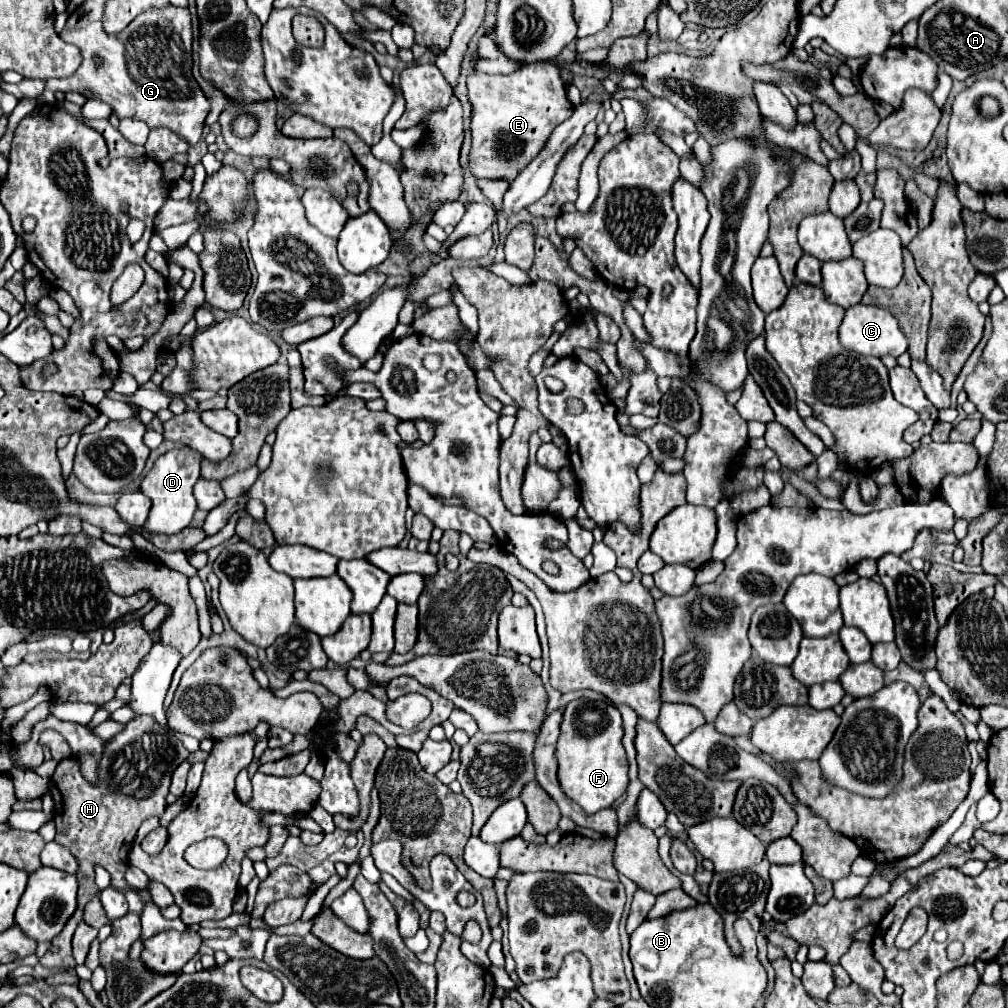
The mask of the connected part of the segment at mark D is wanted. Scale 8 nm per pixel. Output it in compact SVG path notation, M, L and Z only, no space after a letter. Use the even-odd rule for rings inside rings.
M175 447L155 461L155 465L151 467L151 471L145 475L141 483L143 495L147 495L153 503L149 517L143 525L147 533L173 535L189 527L193 513L197 509L197 501L193 497L193 485L199 479L199 461L201 461L201 455L189 447Z

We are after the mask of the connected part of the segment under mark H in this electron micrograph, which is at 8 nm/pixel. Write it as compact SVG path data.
M135 717L131 719L123 731L111 737L105 743L101 761L97 765L97 783L89 783L83 773L77 757L67 757L57 763L57 769L49 781L49 793L55 801L55 823L57 837L55 841L67 847L79 863L75 873L79 881L77 891L77 911L51 941L51 947L41 957L41 965L47 969L76 967L71 955L71 935L81 921L85 903L99 893L95 887L95 865L103 865L111 876L111 886L117 891L127 891L131 885L125 881L125 871L129 865L131 845L135 841L139 825L165 811L165 797L169 793L171 773L179 763L187 759L189 751L181 745L181 741L169 735L153 717Z

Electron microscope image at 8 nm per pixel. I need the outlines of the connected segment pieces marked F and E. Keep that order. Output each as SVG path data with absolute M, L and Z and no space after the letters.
M581 697L571 701L563 709L561 735L555 749L555 757L559 763L557 777L563 793L589 815L597 813L599 809L611 807L629 785L629 763L621 745L621 737L621 713L609 701L593 701Z
M549 61L523 65L508 75L474 73L467 78L467 89L471 103L469 169L475 177L507 177L513 181L537 151L541 151L549 133L573 115L559 67Z

